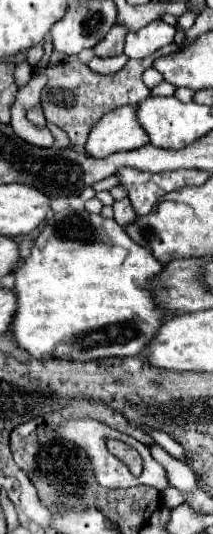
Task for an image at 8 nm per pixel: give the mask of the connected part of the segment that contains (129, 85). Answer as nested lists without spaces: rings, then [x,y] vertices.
[[[173,43],[173,45],[167,45],[167,47],[155,51],[153,55],[149,55],[145,59],[129,59],[127,65],[119,73],[113,73],[113,75],[93,73],[93,71],[89,71],[89,67],[85,63],[81,63],[79,59],[73,59],[73,57],[55,67],[41,67],[37,73],[47,75],[47,85],[43,87],[43,93],[41,93],[41,105],[43,105],[47,121],[61,127],[69,135],[75,149],[83,149],[91,127],[105,113],[109,113],[117,107],[123,107],[123,105],[137,105],[137,103],[141,103],[141,99],[149,97],[149,89],[141,81],[143,71],[149,69],[157,57],[173,53],[177,49],[179,47]]]

